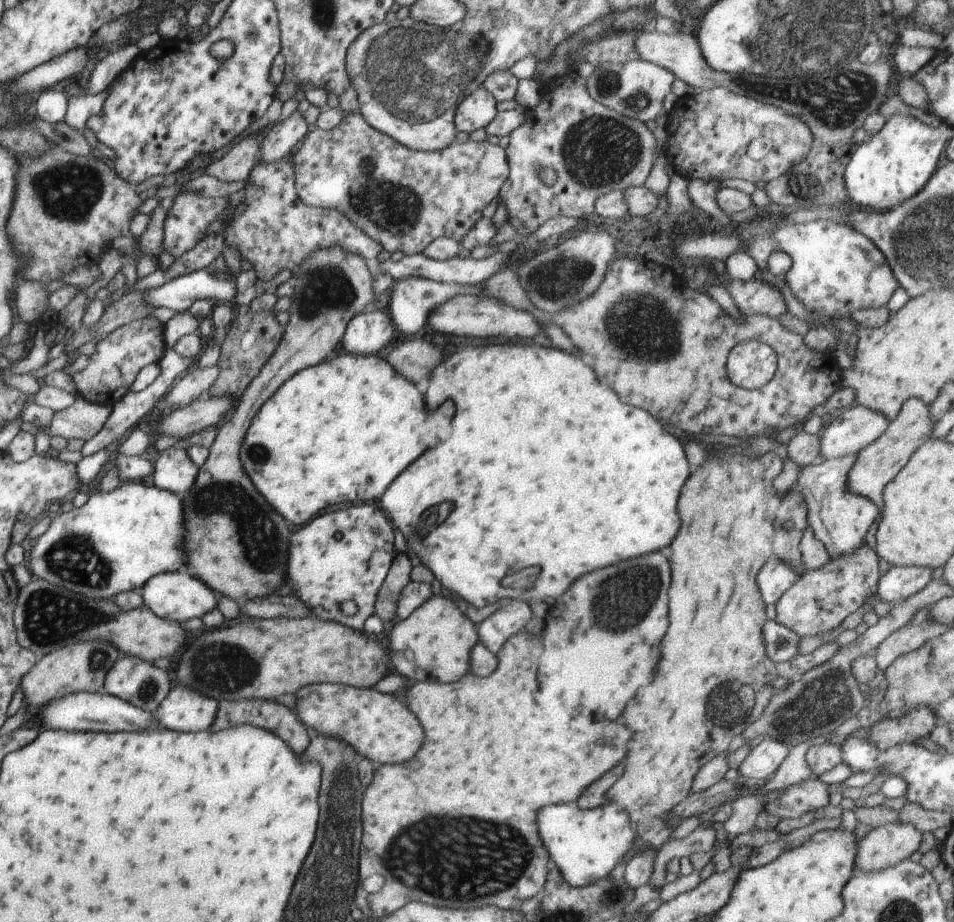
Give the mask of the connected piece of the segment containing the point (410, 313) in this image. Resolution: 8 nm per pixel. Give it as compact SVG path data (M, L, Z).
M409 276L397 281L391 280L392 293L390 294L387 311L395 324L395 328L406 334L406 336L412 336L426 324L428 315L434 307L456 295L480 296L480 294L483 294L481 292L482 287L483 284L461 285L458 283L443 283L419 276Z

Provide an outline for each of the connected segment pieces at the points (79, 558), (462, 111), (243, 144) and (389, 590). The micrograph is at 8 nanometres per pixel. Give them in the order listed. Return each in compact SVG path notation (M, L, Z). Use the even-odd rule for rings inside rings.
M121 482L120 486L111 492L100 492L92 494L90 492L88 501L83 505L74 507L68 513L57 513L52 515L52 522L49 528L37 538L37 542L31 552L30 556L30 570L38 578L44 578L56 586L62 586L70 592L76 592L76 594L84 594L88 598L96 598L96 600L102 600L102 598L110 598L110 596L116 596L116 594L125 593L128 591L140 590L153 576L160 573L173 573L178 570L186 569L187 564L187 552L185 551L185 535L187 534L187 526L185 525L183 500L181 495L177 495L175 492L164 490L155 486L144 486L144 484L137 482Z
M483 86L478 87L457 106L455 127L457 132L470 134L479 128L486 128L496 115L497 100Z
M255 134L242 139L220 160L210 163L204 173L216 176L222 182L246 181L256 164L256 152L259 149Z
M397 552L387 572L375 602L375 614L383 622L390 622L396 616L397 604L404 587L411 581L411 559L405 553Z

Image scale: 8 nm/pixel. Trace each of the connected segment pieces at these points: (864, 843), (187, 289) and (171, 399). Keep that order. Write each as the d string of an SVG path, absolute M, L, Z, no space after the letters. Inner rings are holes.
M910 822L880 825L858 842L856 870L867 873L896 866L919 850L922 838L923 831Z
M202 269L150 289L146 294L147 303L154 308L163 306L175 311L188 311L198 299L216 299L230 304L236 294L235 279L219 279Z
M218 363L211 367L194 368L179 378L166 398L172 409L188 406L200 396L205 396L219 375Z

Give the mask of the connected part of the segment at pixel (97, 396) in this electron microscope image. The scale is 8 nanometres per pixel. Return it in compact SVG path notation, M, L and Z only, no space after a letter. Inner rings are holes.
M157 318L136 319L120 328L114 328L109 334L106 334L106 338L99 340L96 344L96 352L92 352L90 356L80 354L78 364L76 364L76 373L72 377L76 388L79 389L80 397L93 403L113 404L120 402L120 399L130 391L130 385L138 372L148 364L160 362L164 356L166 348L163 328L163 324Z

